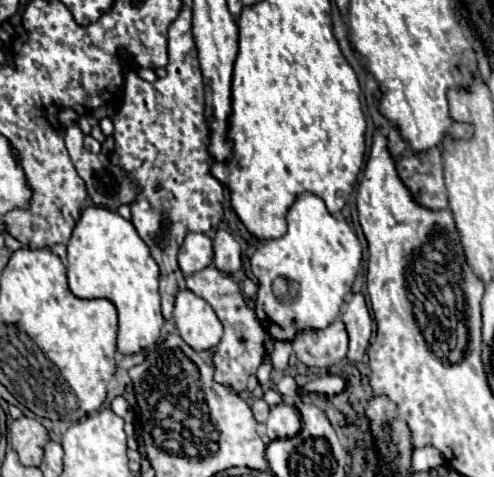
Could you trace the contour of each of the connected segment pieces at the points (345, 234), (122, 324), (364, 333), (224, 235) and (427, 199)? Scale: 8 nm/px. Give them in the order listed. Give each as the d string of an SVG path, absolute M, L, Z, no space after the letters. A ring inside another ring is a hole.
M311 192L297 196L287 212L287 226L289 230L285 236L261 242L251 258L251 272L259 280L255 314L275 340L293 340L303 328L317 330L337 320L339 308L345 294L351 292L361 264L361 242L357 234L345 218L329 214L319 196ZM277 276L285 276L299 284L297 296L291 302L281 302L271 292L271 284Z
M87 206L75 222L67 244L67 276L77 298L107 298L115 304L119 312L119 352L133 354L157 342L163 326L159 270L129 220L103 206Z
M353 294L353 298L349 300L349 304L343 308L341 320L347 326L347 334L349 334L349 352L347 358L351 362L359 362L369 346L369 338L371 338L371 316L365 304L363 294Z
M217 230L215 238L213 238L213 266L225 274L233 274L239 268L242 268L241 248L239 244L233 240L233 236L225 230Z
M433 148L425 154L411 154L397 162L397 172L407 186L411 198L429 210L447 208L447 190L443 184L441 150Z

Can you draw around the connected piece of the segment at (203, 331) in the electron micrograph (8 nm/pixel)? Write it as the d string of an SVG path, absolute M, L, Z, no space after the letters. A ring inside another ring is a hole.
M179 290L173 320L181 338L197 352L213 350L223 336L223 326L213 308L189 290Z

